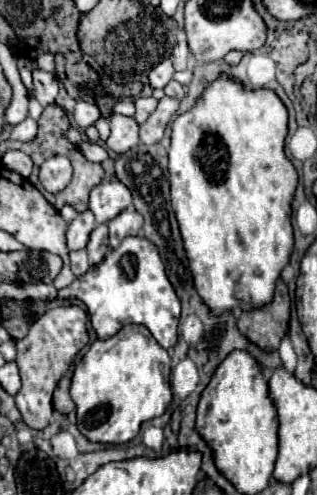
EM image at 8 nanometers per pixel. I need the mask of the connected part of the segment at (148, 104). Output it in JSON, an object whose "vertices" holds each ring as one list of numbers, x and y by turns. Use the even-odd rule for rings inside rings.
{"vertices":[[141,97,141,99,135,99,135,107,137,107,137,113,135,113,135,121,141,125,143,121,147,121,147,117,155,111,155,105,157,105,157,99,153,97]]}

